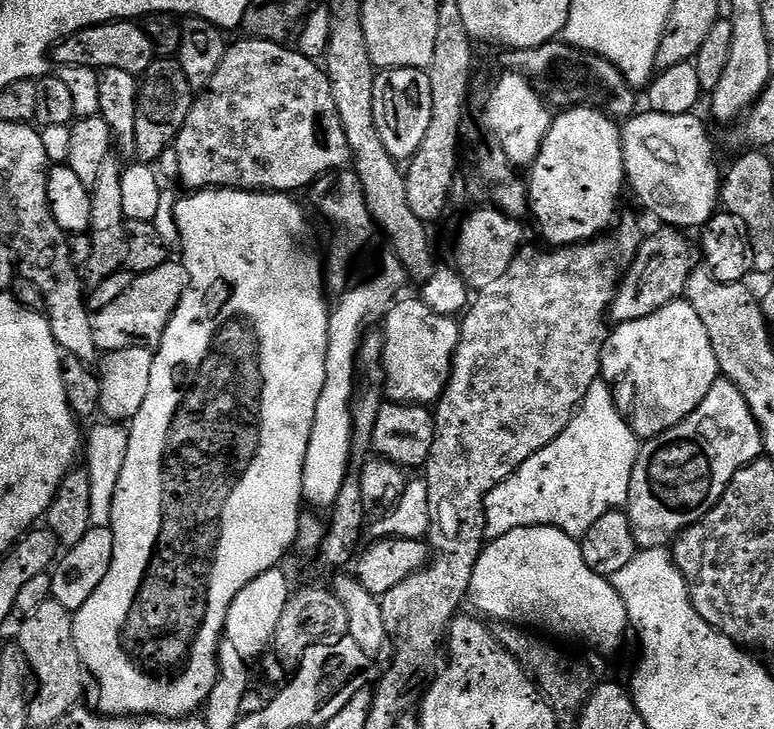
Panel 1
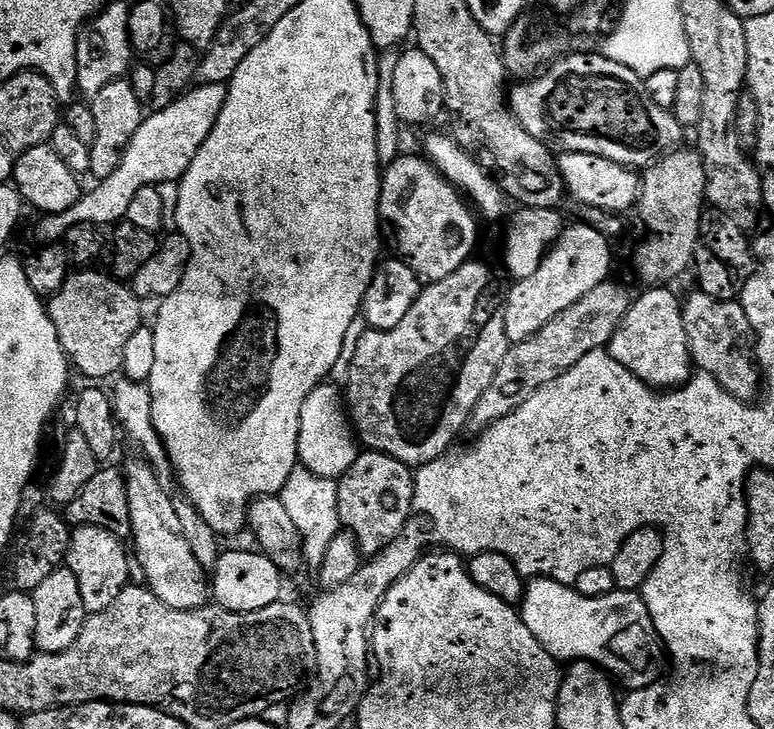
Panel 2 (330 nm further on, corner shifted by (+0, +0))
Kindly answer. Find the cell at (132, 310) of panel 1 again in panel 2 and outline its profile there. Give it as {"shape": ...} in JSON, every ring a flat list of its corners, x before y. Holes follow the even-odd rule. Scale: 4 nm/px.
{"shape":[[80,270,69,276,66,286,51,296,46,307,71,367,75,371,77,368,88,382,100,382,96,380,123,369,126,344,145,319,145,305,127,283,92,271,96,270]]}

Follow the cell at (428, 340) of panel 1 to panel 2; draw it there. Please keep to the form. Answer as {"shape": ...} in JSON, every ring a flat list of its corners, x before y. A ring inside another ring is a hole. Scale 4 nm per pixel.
{"shape":[[469,262,454,274,450,274,441,280,433,280,421,291,420,297,410,306,406,313,406,318,394,326,394,330,377,332,375,330,366,330,362,338,358,338,358,350,354,350,354,358,348,363,348,382,346,385,346,407,351,423,354,425,354,431,358,437,359,443,365,449,373,452,381,452,390,458,398,458,398,462,409,466,419,466,429,464,445,455,453,447,452,444,460,436,460,431,469,427,472,419,474,406,478,406,478,398,486,394,490,382,494,382,494,374,498,374,498,366,502,366,502,358,506,358,509,350,509,342,506,338,506,326,504,325,504,302,502,288,496,285,496,276,484,264]]}

